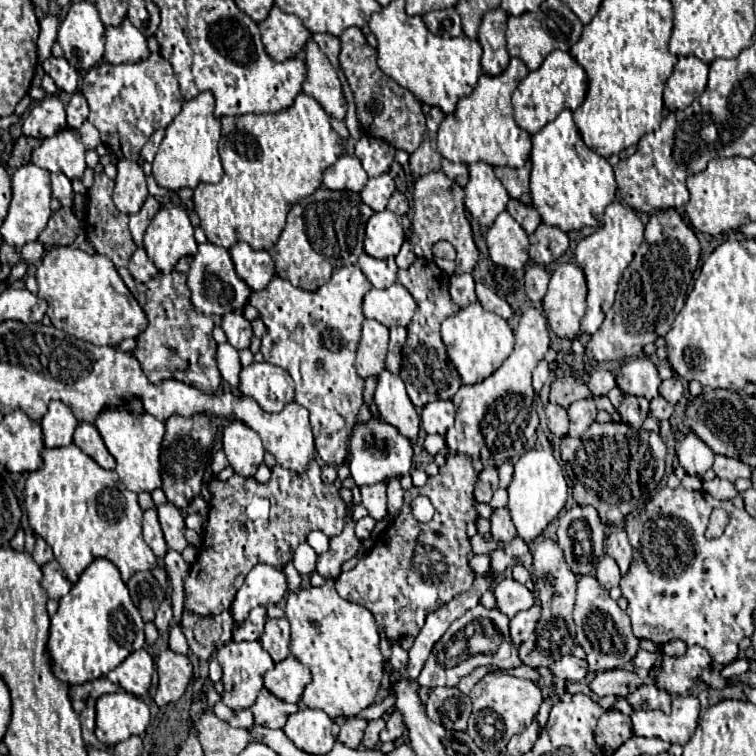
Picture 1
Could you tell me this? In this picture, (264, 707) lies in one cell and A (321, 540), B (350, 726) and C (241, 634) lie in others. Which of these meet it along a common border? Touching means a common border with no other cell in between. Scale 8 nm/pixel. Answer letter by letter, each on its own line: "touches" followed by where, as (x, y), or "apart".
A: apart
B: apart
C: apart

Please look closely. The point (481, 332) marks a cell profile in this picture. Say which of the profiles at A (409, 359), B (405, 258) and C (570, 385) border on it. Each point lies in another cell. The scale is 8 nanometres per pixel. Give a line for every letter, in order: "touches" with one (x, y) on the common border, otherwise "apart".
A: touches (445, 347)
B: apart
C: apart

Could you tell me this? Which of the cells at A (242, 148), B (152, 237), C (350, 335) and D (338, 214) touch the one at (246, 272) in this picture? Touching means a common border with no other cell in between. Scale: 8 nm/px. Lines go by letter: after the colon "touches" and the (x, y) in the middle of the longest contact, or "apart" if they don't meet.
A: touches (249, 246)
B: apart
C: touches (265, 286)
D: touches (273, 261)

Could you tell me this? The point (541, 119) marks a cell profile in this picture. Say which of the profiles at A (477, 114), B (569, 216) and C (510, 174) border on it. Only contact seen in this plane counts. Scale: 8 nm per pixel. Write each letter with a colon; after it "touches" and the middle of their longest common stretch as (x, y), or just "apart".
A: touches (513, 108)
B: touches (552, 119)
C: apart

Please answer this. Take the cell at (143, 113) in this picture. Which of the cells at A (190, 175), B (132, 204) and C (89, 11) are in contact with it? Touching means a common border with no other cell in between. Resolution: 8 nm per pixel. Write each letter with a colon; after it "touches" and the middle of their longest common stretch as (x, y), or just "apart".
A: touches (176, 115)
B: touches (130, 159)
C: touches (93, 66)

